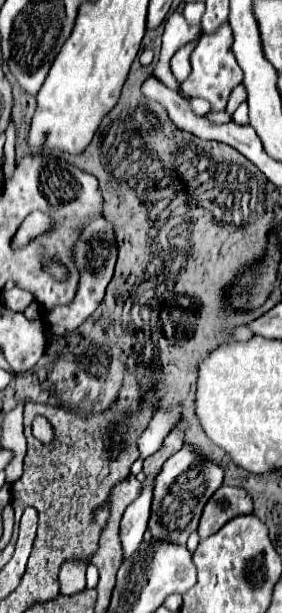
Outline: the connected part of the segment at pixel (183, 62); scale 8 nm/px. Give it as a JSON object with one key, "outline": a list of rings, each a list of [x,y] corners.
{"outline":[[[189,42],[183,48],[179,48],[170,60],[170,68],[179,83],[182,83],[191,72],[191,64],[189,64],[189,56],[191,50],[195,48],[197,42]]]}

